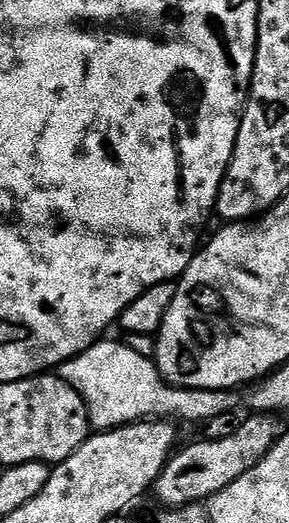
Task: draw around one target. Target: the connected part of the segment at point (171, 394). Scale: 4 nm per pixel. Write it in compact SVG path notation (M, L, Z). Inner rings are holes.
M97 340L86 352L58 367L58 376L82 396L88 409L91 429L96 432L116 430L141 420L175 420L203 424L214 416L235 411L236 394L226 390L191 390L171 386L160 375L155 361L140 356L124 340Z

